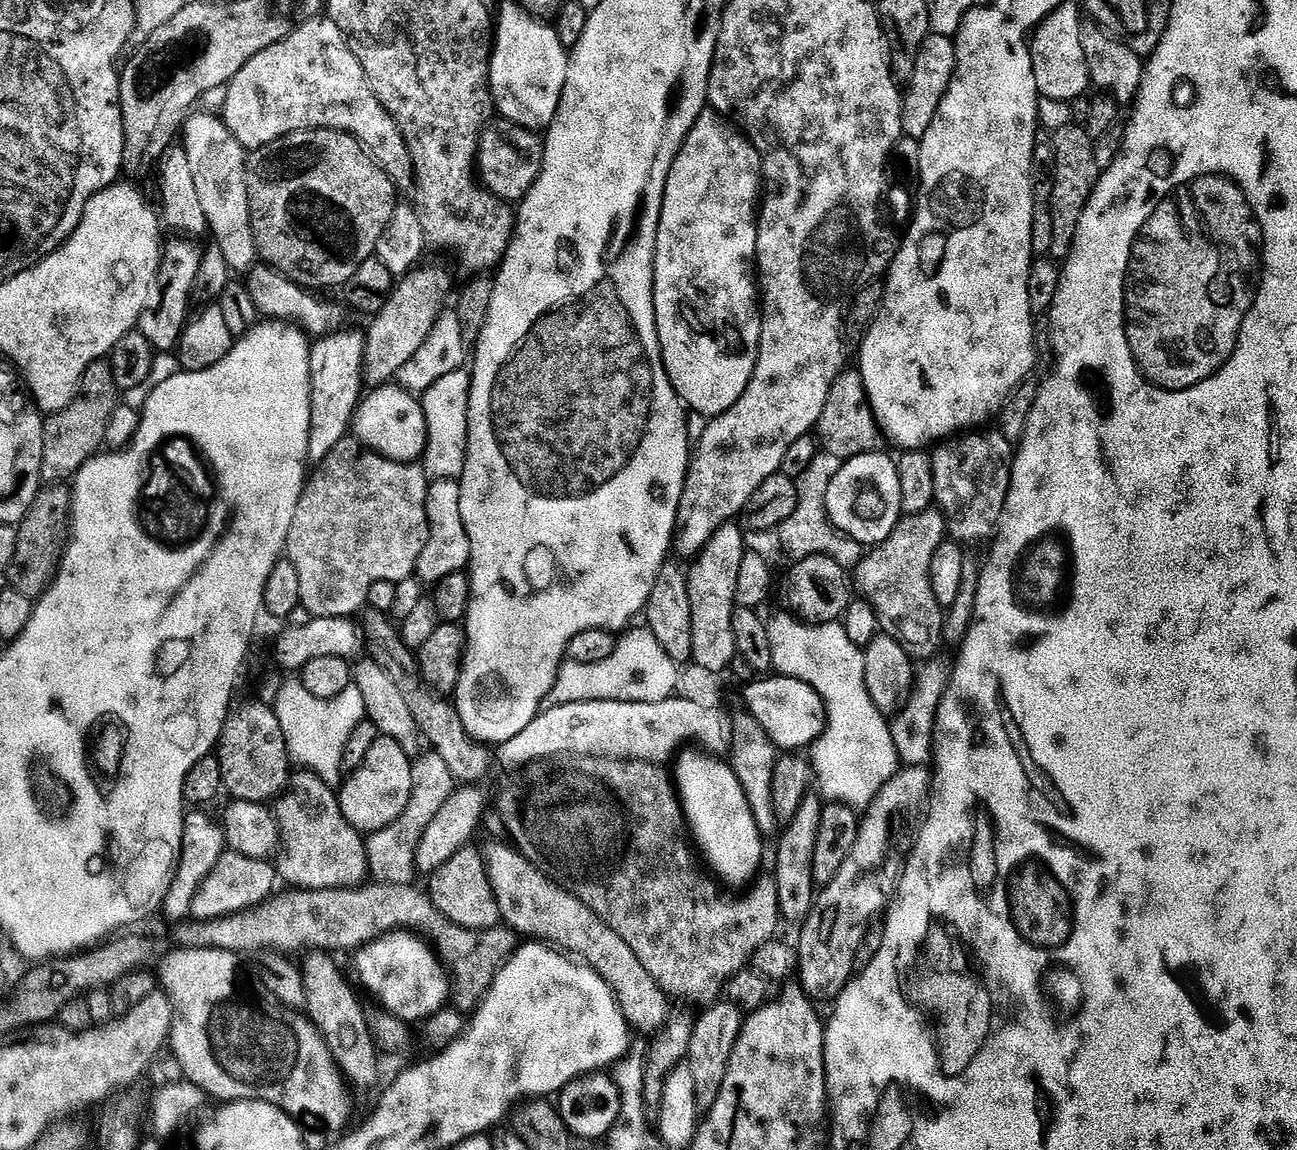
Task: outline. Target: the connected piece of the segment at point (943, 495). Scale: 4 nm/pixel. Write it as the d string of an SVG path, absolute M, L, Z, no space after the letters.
M988 430L950 438L933 449L935 503L947 522L956 520L956 514L950 514L948 508L952 512L958 512L958 508L1005 508L1015 449L1004 435L984 431Z

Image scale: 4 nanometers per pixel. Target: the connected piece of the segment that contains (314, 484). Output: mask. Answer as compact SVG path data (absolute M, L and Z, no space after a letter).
M345 438L342 442L338 442L338 446L334 446L334 450L330 450L330 454L326 454L326 458L319 461L315 465L316 473L307 477L304 485L304 493L300 496L298 502L298 510L294 510L294 522L290 522L290 534L286 545L286 558L294 566L294 570L298 570L298 594L300 595L300 608L308 611L309 617L315 618L341 618L355 617L355 612L360 607L368 604L368 595L370 588L376 582L392 582L399 584L402 580L413 579L416 567L418 566L418 558L422 554L422 550L426 547L426 538L428 537L428 515L426 514L426 506L428 505L428 486L429 479L424 475L423 467L417 466L415 463L403 464L397 460L391 460L385 456L380 456L377 452L373 452L364 447L359 440L355 438Z

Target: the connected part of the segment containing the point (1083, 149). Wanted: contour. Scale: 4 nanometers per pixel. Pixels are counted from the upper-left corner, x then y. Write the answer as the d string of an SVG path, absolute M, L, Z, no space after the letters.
M1083 127L1062 129L1056 144L1060 147L1061 168L1057 170L1056 177L1051 177L1050 180L1053 206L1052 221L1054 222L1054 242L1052 243L1051 255L1057 256L1057 261L1063 262L1068 259L1068 253L1072 251L1072 243L1080 221L1080 209L1088 204L1090 194L1096 189L1101 169L1088 164L1092 160L1094 142Z

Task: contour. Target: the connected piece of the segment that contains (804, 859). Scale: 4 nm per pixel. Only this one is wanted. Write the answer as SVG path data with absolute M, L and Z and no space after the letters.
M810 790L794 816L782 831L776 850L776 873L774 879L779 891L779 908L781 917L788 923L803 923L812 911L815 903L816 888L813 878L814 845L817 842L818 826L822 820L824 801L817 791Z

